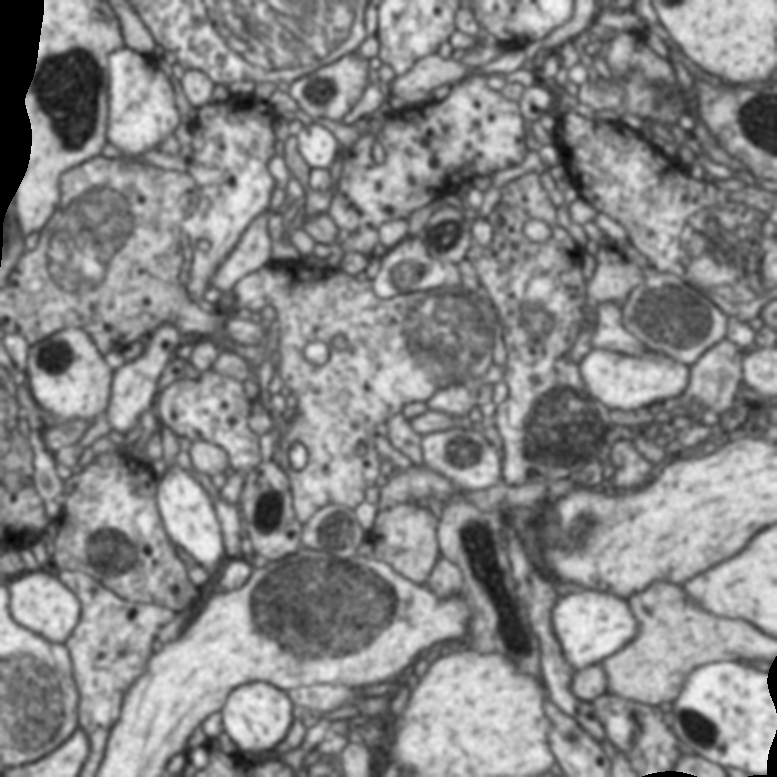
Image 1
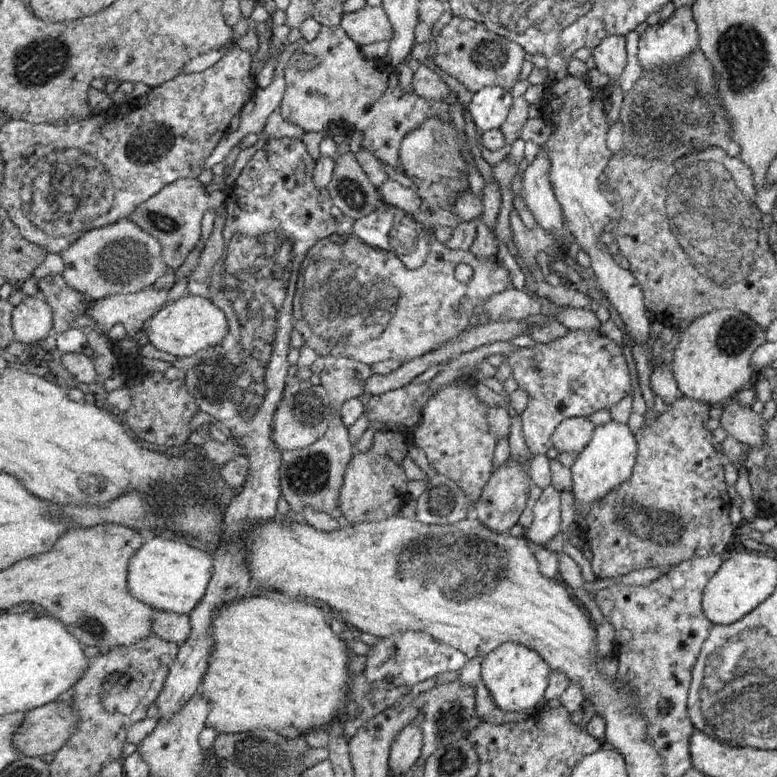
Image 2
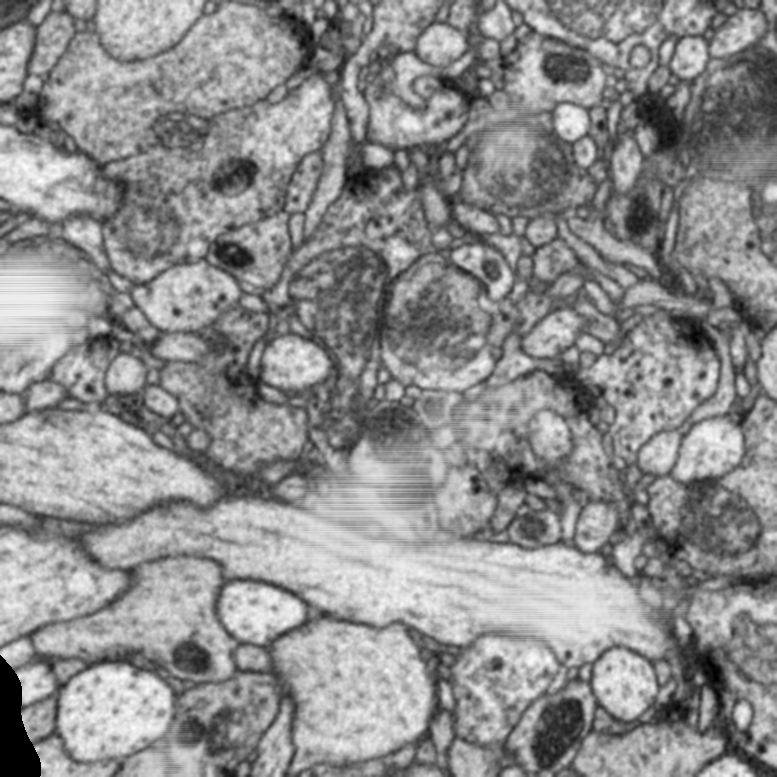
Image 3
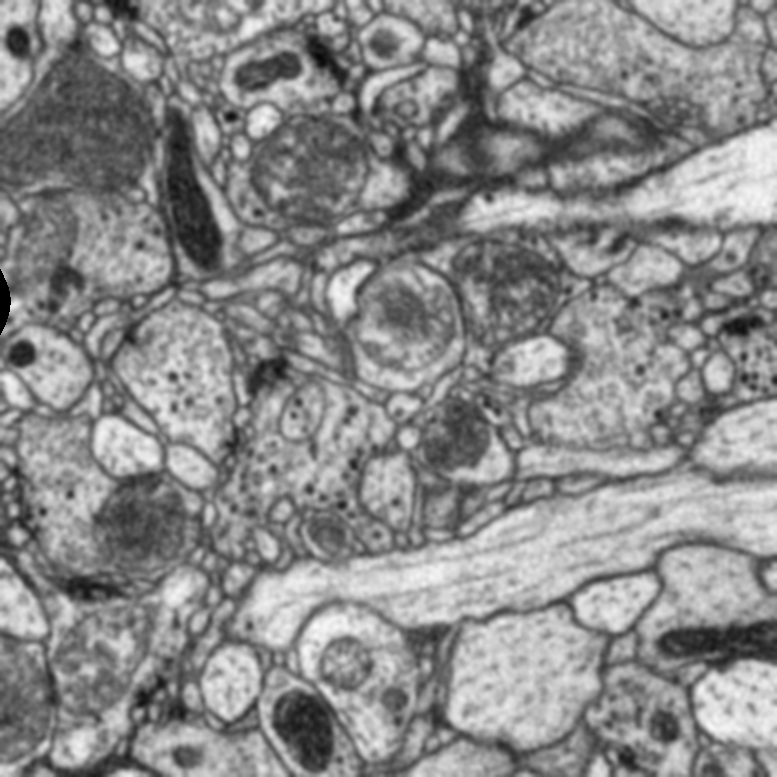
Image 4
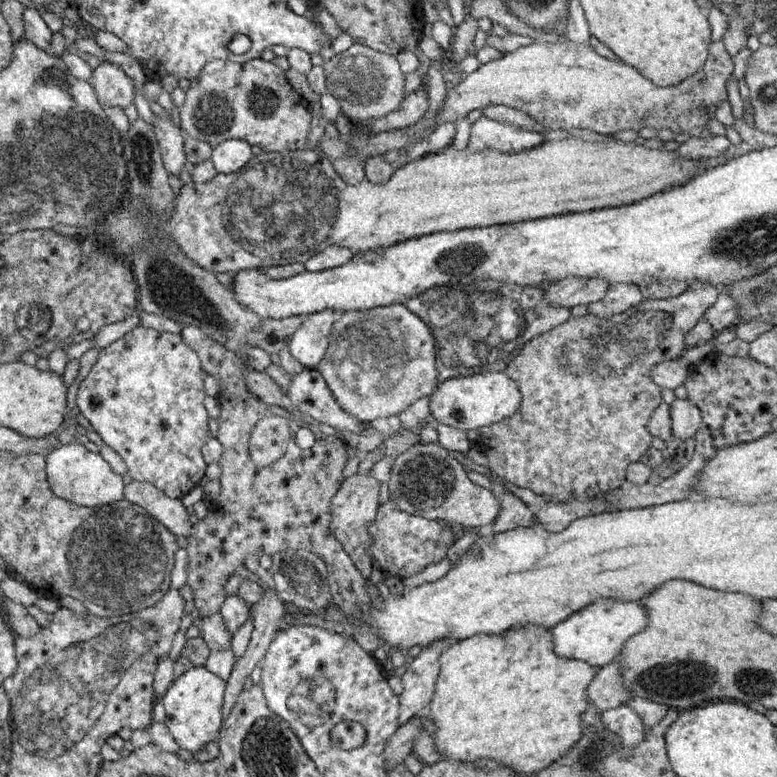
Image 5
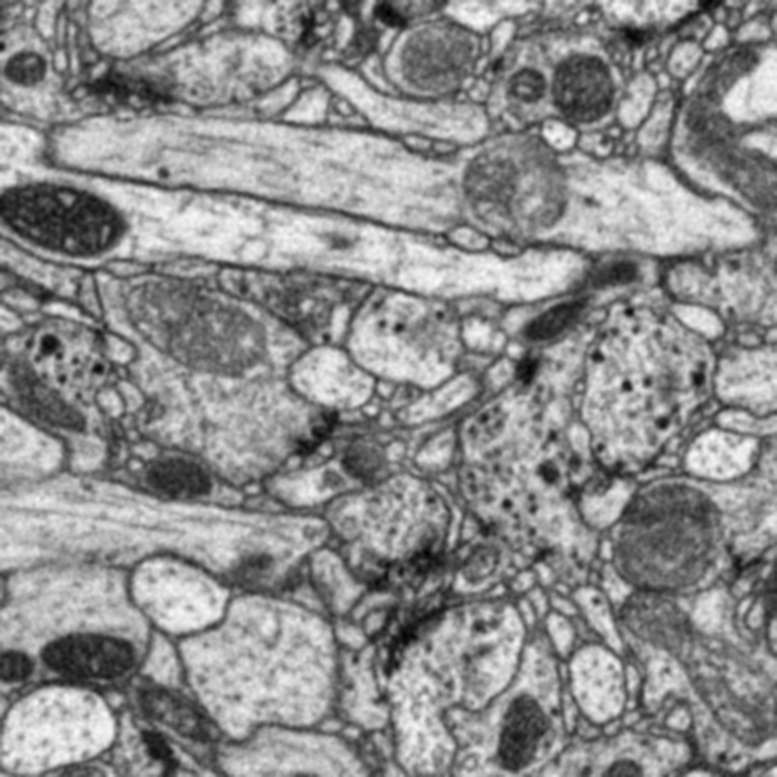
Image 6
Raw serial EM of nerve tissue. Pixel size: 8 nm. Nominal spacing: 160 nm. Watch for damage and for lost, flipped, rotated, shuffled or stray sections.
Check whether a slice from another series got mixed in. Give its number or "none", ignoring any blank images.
none

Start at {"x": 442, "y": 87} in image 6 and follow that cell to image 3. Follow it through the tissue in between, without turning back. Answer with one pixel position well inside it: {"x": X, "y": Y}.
{"x": 439, "y": 45}

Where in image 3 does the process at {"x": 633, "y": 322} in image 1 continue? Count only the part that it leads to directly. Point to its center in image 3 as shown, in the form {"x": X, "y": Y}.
{"x": 179, "y": 300}

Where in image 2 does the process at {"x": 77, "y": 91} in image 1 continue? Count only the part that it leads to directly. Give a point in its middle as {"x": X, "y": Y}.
{"x": 748, "y": 20}

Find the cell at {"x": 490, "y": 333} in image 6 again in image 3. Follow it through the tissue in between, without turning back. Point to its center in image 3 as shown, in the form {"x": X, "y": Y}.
{"x": 487, "y": 265}

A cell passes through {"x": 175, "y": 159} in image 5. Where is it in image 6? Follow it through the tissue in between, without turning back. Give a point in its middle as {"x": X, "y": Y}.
{"x": 639, "y": 93}

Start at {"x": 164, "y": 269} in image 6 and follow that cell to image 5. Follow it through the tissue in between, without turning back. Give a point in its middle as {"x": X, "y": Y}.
{"x": 570, "y": 292}

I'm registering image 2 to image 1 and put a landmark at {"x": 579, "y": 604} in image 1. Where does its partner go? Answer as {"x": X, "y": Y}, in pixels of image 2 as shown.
{"x": 201, "y": 553}

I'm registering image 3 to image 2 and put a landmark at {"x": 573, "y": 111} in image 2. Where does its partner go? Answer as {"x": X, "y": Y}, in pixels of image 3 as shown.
{"x": 652, "y": 123}

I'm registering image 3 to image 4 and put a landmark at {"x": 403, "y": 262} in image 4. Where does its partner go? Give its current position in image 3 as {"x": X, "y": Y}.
{"x": 432, "y": 263}

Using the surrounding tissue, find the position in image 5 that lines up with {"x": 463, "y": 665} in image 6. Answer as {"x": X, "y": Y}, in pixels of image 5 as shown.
{"x": 331, "y": 685}

